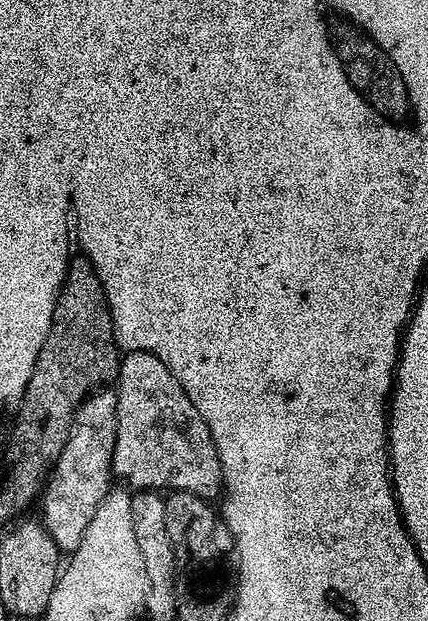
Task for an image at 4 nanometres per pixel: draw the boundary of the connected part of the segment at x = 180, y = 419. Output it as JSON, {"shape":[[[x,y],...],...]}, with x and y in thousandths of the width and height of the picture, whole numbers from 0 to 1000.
{"shape":[[[350,567],[292,568],[290,612],[292,605],[290,705],[278,705],[269,712],[266,729],[259,734],[264,765],[273,771],[278,767],[297,779],[292,784],[304,789],[400,786],[400,794],[435,794],[465,807],[491,805],[500,797],[507,800],[523,786],[509,717],[495,705],[486,686],[467,673],[465,657],[449,654],[416,610]]]}

